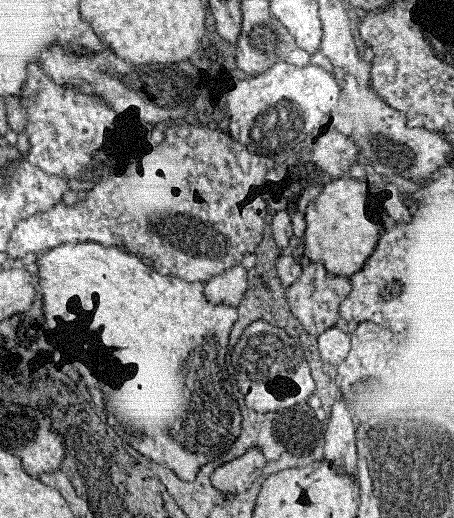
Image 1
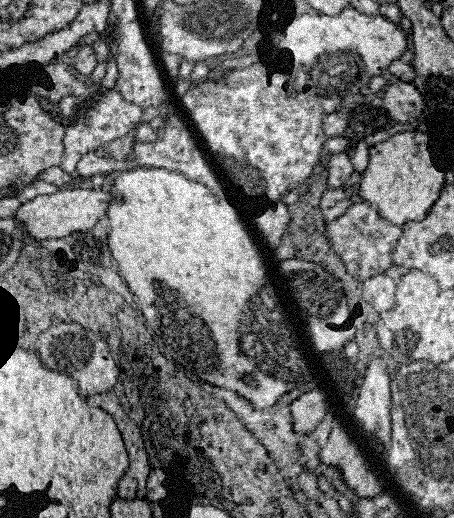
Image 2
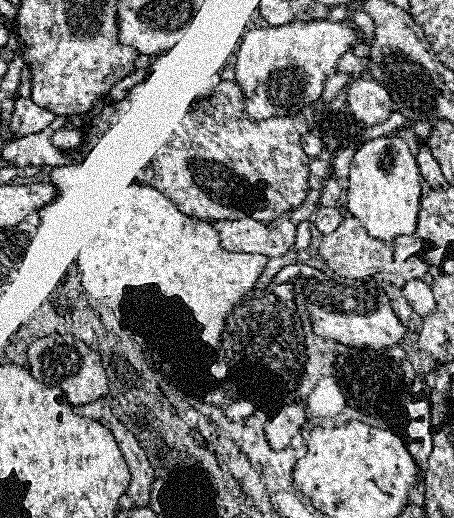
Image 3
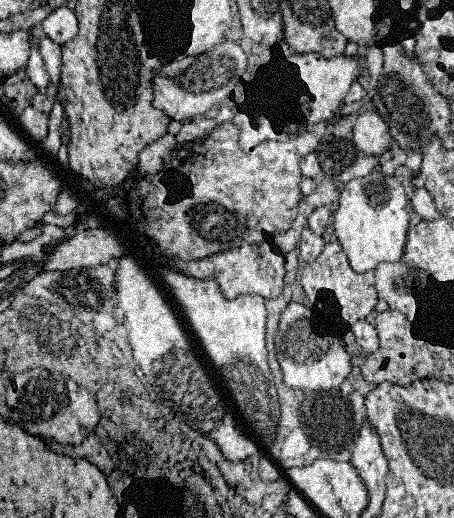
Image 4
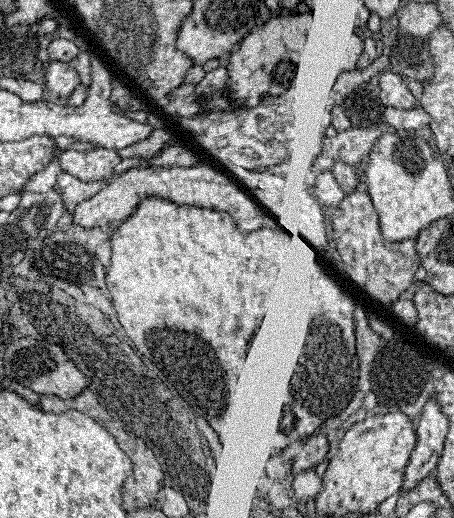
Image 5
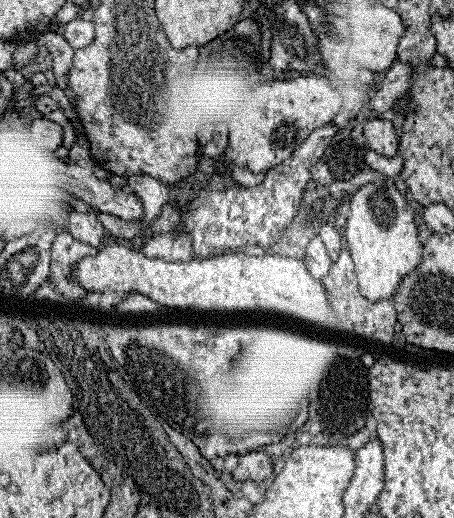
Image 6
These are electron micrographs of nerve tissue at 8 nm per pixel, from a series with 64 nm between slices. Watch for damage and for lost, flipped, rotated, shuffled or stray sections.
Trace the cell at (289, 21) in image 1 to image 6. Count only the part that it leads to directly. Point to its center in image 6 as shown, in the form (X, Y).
(377, 29)

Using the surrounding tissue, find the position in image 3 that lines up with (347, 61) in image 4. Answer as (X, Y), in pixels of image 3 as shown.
(329, 32)

